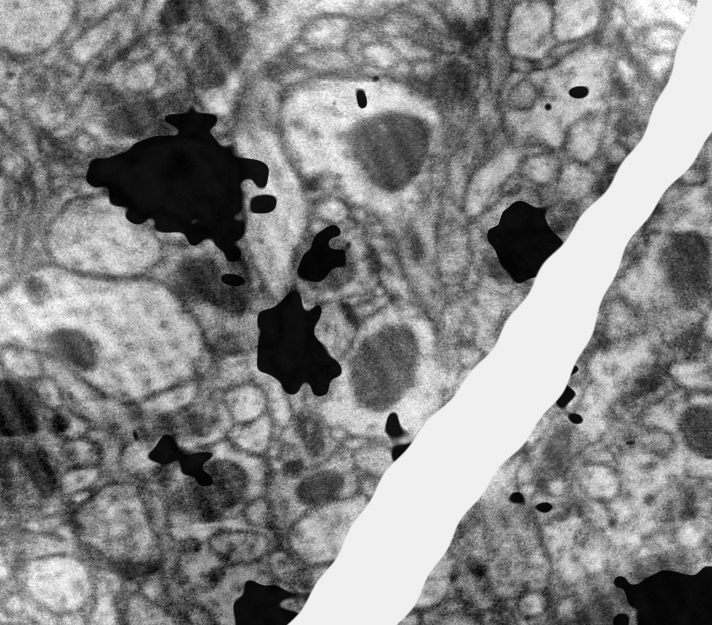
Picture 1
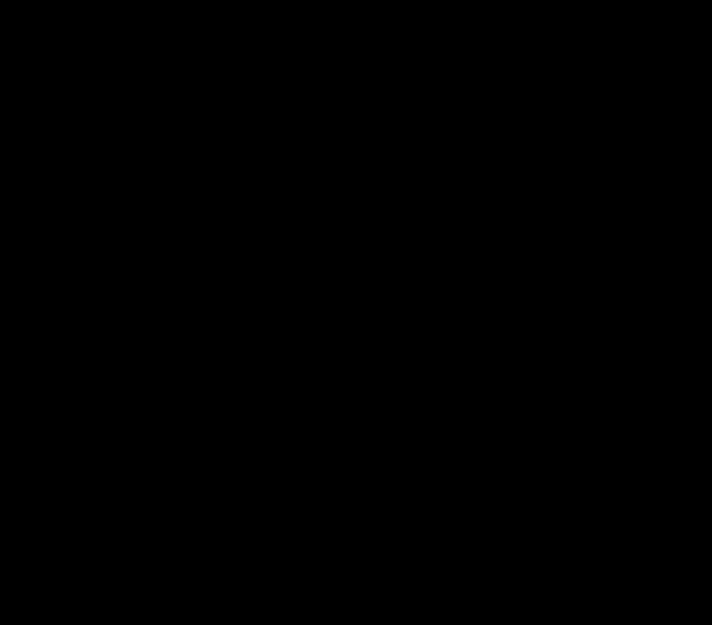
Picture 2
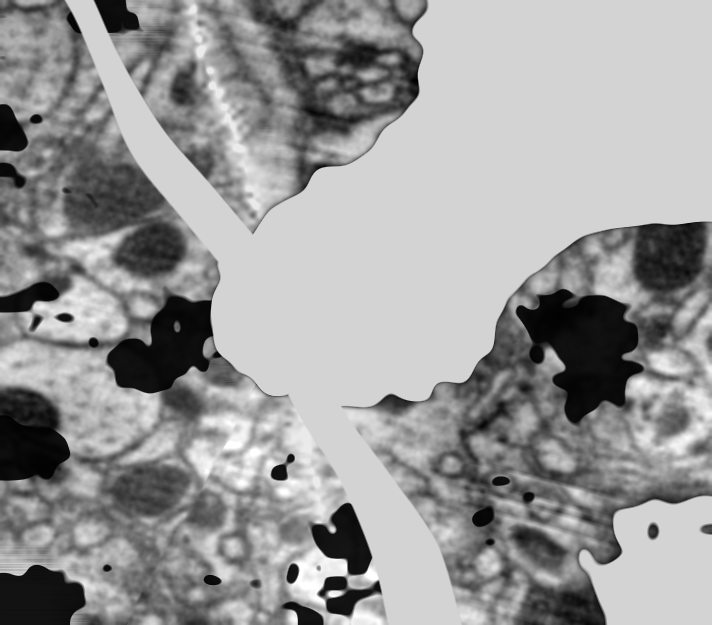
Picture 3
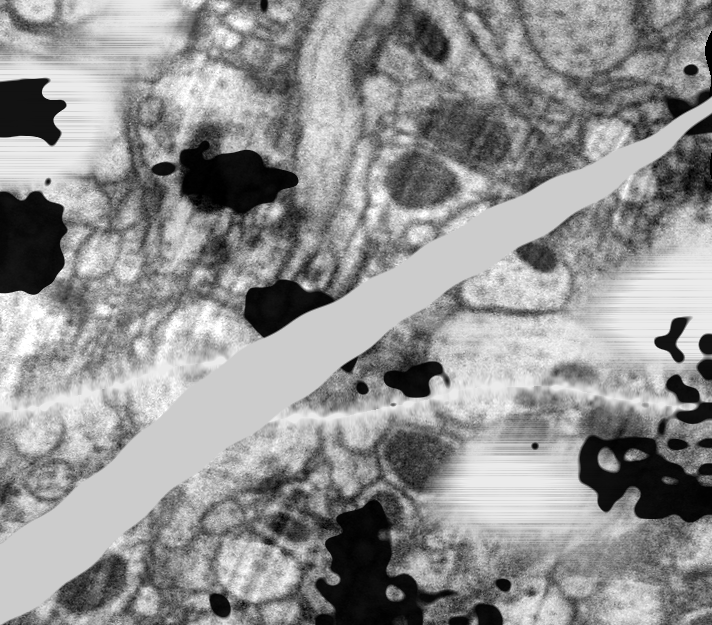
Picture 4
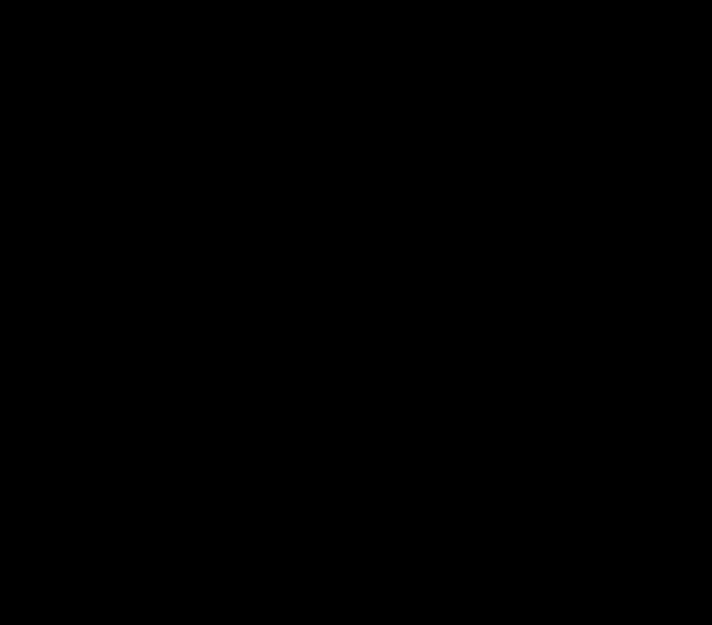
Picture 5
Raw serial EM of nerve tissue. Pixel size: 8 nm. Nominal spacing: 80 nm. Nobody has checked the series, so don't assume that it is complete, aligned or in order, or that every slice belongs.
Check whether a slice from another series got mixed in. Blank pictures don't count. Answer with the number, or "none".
none

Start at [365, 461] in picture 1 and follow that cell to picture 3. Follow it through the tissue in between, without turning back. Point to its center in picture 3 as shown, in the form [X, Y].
[407, 482]

